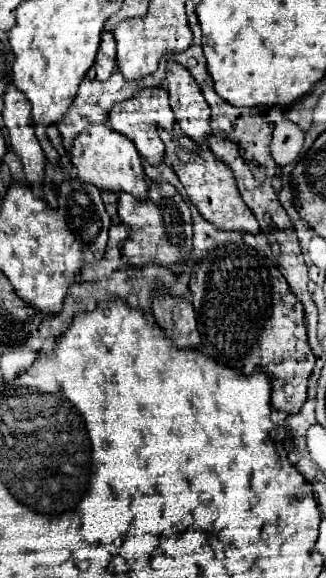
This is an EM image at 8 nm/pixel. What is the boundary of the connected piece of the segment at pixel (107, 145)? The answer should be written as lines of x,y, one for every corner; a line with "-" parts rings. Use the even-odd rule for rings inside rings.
93,125
93,129
85,129
85,133
81,133
81,137
73,143
71,161
79,173
79,179
95,185
99,191
129,193
141,201
147,197
147,179
143,173
141,155
127,137
119,135
109,125

